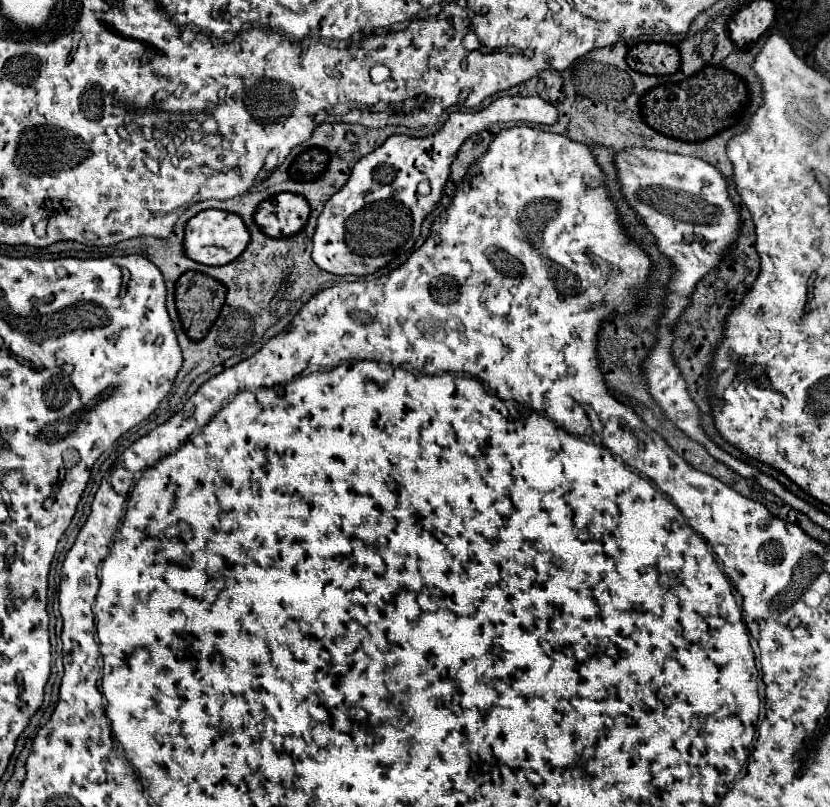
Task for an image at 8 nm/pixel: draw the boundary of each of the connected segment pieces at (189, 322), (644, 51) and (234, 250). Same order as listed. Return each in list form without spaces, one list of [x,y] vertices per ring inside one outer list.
[[[187,271],[177,281],[175,289],[177,311],[185,333],[191,339],[203,339],[225,303],[225,285],[199,271]]]
[[[637,43],[627,53],[631,69],[645,75],[673,75],[679,71],[681,55],[675,45],[669,43]]]
[[[207,209],[197,213],[187,223],[183,243],[185,243],[187,257],[191,257],[193,261],[199,261],[205,265],[227,265],[247,249],[249,241],[251,241],[251,233],[247,233],[247,227],[243,219],[239,219],[239,215],[227,213],[221,209]]]

